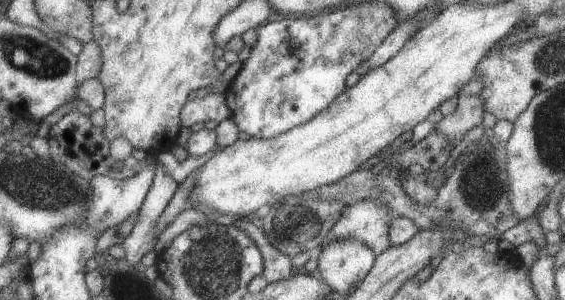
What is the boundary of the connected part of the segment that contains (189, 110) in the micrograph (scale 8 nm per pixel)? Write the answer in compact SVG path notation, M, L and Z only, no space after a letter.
M220 92L220 94L206 94L203 98L186 101L179 112L181 126L190 128L196 122L205 123L208 120L216 120L219 123L230 117L225 100L226 97Z

